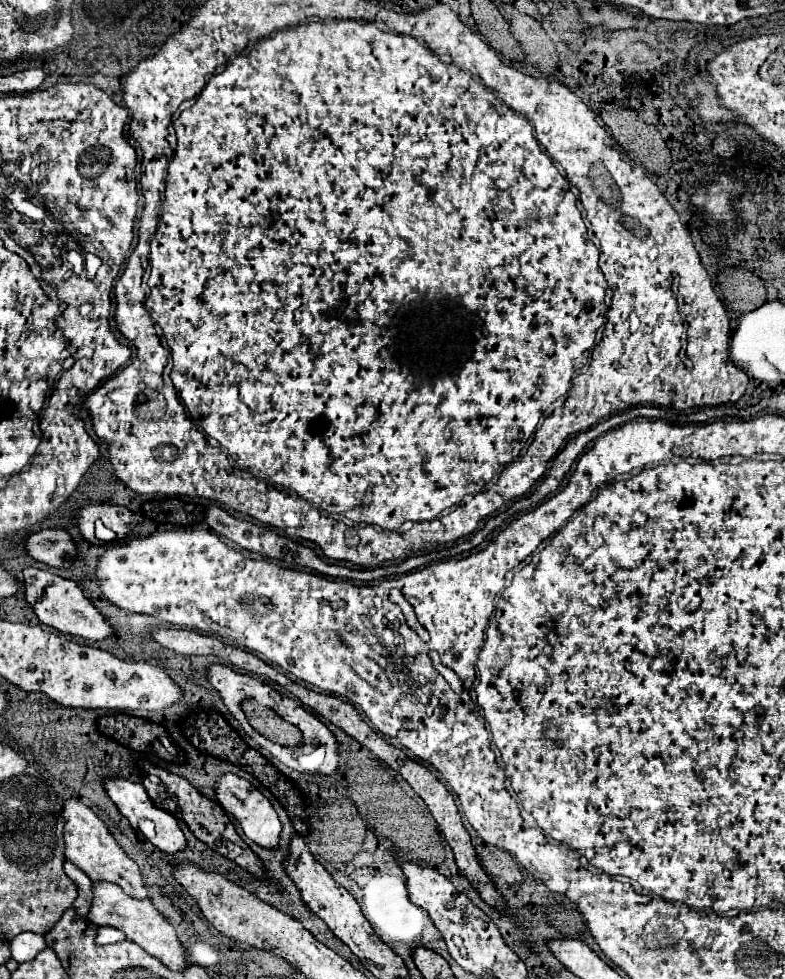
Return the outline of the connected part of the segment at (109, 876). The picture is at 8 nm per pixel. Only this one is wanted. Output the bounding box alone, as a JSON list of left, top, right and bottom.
[63,799,147,899]

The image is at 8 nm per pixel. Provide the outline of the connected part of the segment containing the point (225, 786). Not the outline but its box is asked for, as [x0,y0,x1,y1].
[215,773,283,849]

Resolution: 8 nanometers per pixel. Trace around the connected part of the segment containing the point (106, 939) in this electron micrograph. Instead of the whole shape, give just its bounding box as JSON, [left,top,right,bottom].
[97,927,125,945]

